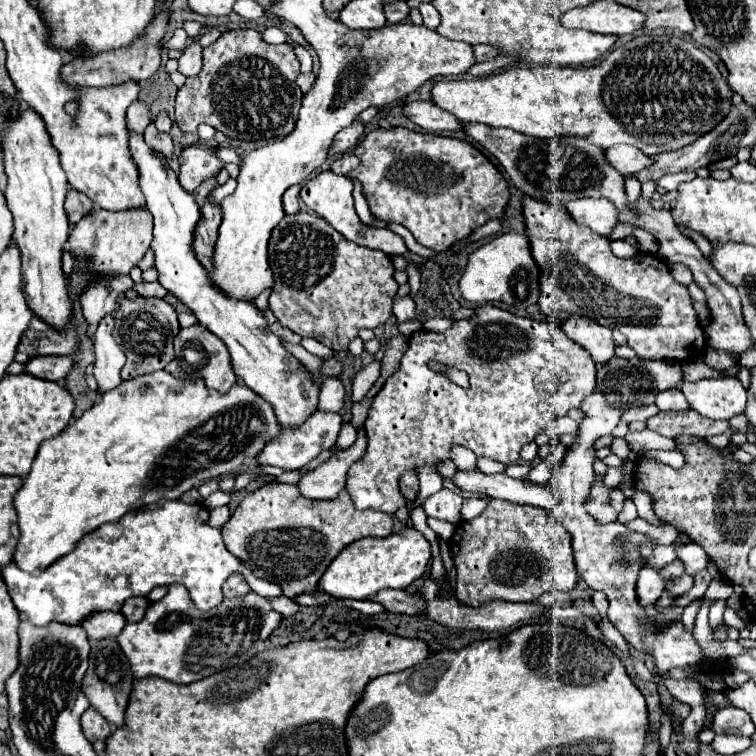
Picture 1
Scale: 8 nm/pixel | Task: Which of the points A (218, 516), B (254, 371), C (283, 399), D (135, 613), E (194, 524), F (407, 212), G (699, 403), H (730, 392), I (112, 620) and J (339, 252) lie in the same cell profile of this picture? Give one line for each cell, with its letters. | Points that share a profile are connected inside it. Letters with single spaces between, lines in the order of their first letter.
A
B C
D
E
F
G H
I
J

